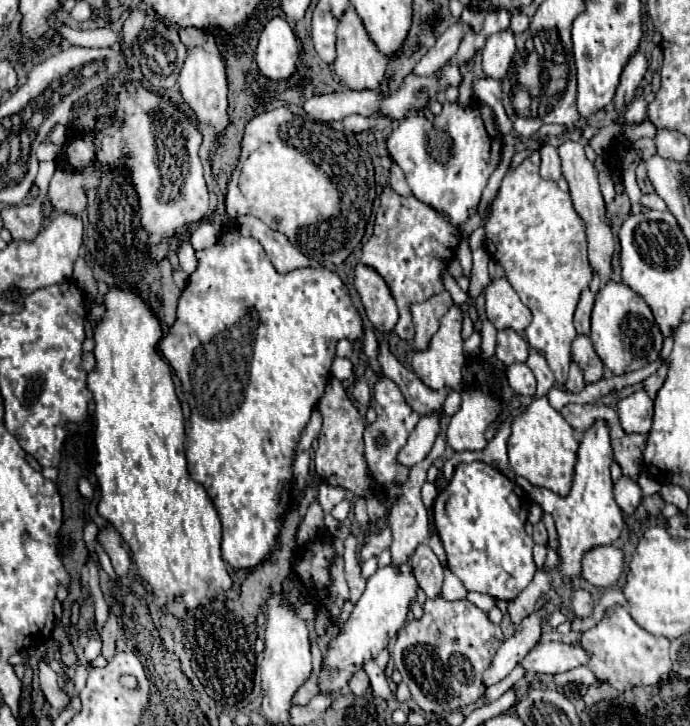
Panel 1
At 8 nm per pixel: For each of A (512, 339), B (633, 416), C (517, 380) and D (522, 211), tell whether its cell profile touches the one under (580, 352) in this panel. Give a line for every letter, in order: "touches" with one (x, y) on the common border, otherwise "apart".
A: apart
B: apart
C: apart
D: touches (570, 348)

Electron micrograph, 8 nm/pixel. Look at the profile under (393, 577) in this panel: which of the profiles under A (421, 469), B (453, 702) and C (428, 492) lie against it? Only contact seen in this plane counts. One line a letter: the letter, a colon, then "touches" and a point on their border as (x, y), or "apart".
A: touches (399, 563)
B: touches (398, 631)
C: apart

